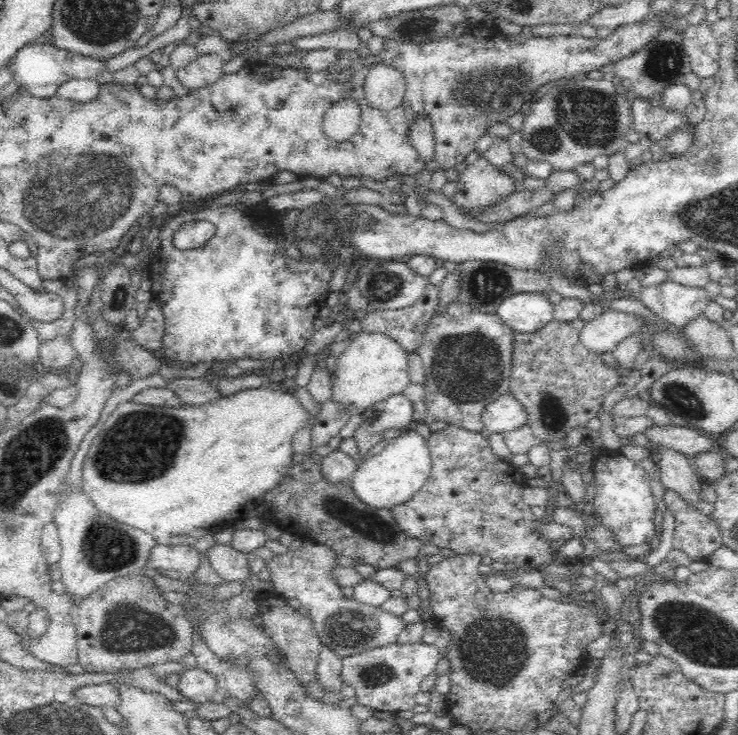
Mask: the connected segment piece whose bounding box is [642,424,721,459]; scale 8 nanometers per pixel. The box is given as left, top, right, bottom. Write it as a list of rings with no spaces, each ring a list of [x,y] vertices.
[[[674,424],[666,427],[652,426],[646,428],[642,433],[653,445],[665,444],[692,459],[699,454],[720,449],[721,441],[714,441],[707,433],[690,426]]]

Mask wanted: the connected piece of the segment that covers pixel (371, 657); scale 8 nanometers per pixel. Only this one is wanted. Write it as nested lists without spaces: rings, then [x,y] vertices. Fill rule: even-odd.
[[[398,643],[367,649],[342,660],[341,680],[355,688],[357,702],[380,715],[412,711],[422,680],[436,670],[442,655],[430,644]]]

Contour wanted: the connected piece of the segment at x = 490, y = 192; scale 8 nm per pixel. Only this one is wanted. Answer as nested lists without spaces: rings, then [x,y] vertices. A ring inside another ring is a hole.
[[[483,156],[466,165],[457,179],[450,204],[467,218],[480,219],[517,188],[512,177],[493,168]]]

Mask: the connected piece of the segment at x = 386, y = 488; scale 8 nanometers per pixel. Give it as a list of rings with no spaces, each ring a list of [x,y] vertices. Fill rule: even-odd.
[[[414,427],[406,428],[398,436],[388,440],[379,454],[364,461],[354,472],[352,488],[360,500],[374,508],[388,509],[392,504],[408,500],[431,473],[429,446],[424,438],[416,433]]]

